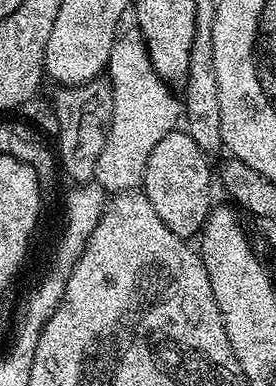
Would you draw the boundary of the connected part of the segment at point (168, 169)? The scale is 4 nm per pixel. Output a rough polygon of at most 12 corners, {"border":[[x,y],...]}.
{"border":[[185,130],[147,158],[143,191],[167,230],[209,217],[210,157]]}

